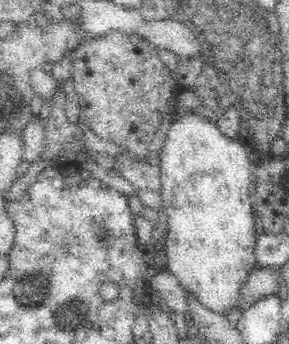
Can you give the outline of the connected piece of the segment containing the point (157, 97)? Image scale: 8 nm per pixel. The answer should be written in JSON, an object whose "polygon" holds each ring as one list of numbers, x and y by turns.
{"polygon":[[111,31,109,36,98,38,75,50,72,56,69,82,75,86,81,115,91,123,91,128,101,138,129,149,137,157,145,159,150,140,153,138,162,113,165,112,168,97,184,88,180,77,171,73,159,59,158,50,149,41,139,37,123,35]]}

